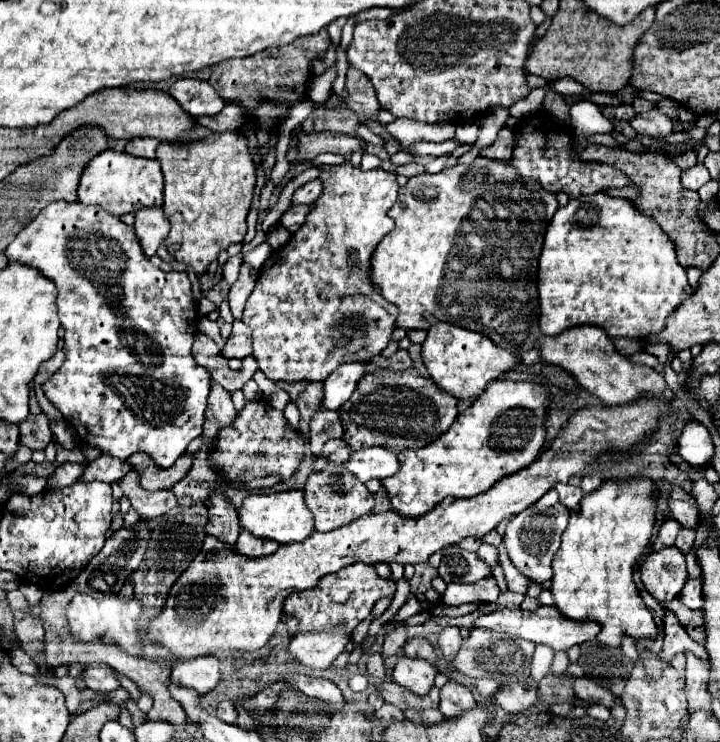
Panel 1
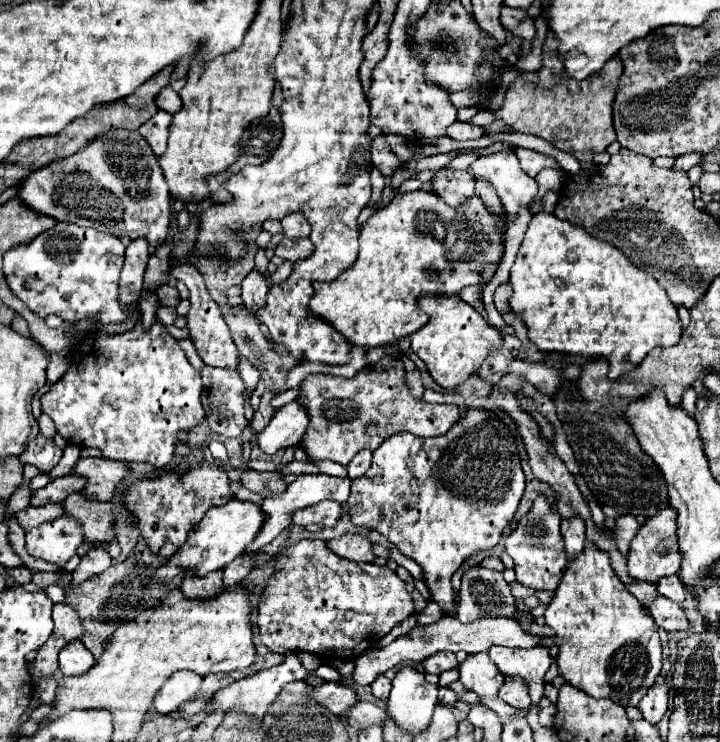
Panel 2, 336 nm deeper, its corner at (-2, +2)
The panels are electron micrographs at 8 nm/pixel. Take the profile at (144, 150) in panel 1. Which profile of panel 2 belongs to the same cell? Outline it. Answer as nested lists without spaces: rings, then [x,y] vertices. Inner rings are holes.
[[[156,113],[150,121],[146,121],[138,133],[148,141],[148,145],[152,147],[152,151],[160,157],[166,151],[166,141],[168,141],[168,127],[170,127],[172,115],[168,113]]]

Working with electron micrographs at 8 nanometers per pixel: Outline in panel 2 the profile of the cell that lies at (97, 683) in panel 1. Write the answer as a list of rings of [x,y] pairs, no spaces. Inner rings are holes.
[[[72,641],[60,651],[58,663],[60,663],[60,671],[66,677],[78,677],[88,673],[88,669],[92,669],[96,661],[82,641]]]

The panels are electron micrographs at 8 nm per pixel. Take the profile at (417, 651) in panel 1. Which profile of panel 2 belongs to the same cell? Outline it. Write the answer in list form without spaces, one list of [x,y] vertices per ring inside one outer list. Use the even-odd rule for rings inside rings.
[[[440,651],[440,653],[436,653],[436,655],[428,657],[428,659],[424,659],[422,665],[424,665],[426,673],[436,673],[436,675],[440,675],[440,673],[444,673],[444,671],[448,671],[448,669],[458,667],[458,661],[456,661],[454,653]]]

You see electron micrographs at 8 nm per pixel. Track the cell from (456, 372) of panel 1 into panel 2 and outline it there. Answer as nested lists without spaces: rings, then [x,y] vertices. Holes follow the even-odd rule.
[[[424,295],[420,297],[420,309],[428,313],[428,323],[410,335],[412,351],[426,363],[432,379],[444,389],[460,387],[476,369],[484,363],[484,359],[492,351],[500,351],[500,343],[504,341],[500,331],[490,327],[486,319],[472,311],[460,297],[456,295]]]

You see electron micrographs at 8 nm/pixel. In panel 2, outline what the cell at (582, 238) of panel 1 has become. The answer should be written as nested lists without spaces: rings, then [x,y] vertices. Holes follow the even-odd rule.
[[[536,213],[532,217],[532,221],[528,225],[528,231],[524,235],[524,241],[520,245],[520,251],[516,255],[516,261],[510,269],[510,283],[512,283],[512,289],[514,289],[514,293],[510,297],[510,307],[518,315],[522,315],[522,319],[528,327],[528,337],[530,337],[532,343],[536,343],[542,351],[560,351],[560,353],[572,353],[572,355],[584,355],[584,357],[606,357],[608,363],[610,363],[610,373],[608,373],[610,379],[618,379],[620,375],[626,375],[628,371],[632,371],[654,347],[658,347],[658,345],[664,345],[664,347],[676,345],[680,335],[682,335],[682,323],[680,323],[680,317],[678,317],[678,309],[670,301],[666,289],[648,271],[630,263],[626,259],[626,255],[622,255],[620,249],[616,249],[612,243],[608,243],[604,239],[598,239],[598,237],[590,235],[582,225],[576,225],[576,223],[572,225],[570,221],[558,219],[556,215],[550,215],[550,213]]]

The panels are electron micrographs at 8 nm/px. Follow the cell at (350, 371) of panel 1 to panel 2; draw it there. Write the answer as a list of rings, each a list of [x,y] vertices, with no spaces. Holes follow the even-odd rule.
[[[294,399],[292,403],[278,409],[268,427],[258,435],[258,445],[264,453],[272,455],[278,449],[286,449],[290,445],[298,445],[308,427],[308,411],[304,405]]]

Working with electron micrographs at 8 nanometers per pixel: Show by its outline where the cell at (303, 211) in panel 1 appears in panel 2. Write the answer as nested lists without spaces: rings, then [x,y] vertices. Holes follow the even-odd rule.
[[[254,269],[242,281],[242,301],[250,311],[256,311],[266,303],[266,295],[268,295],[268,281],[264,273]]]

